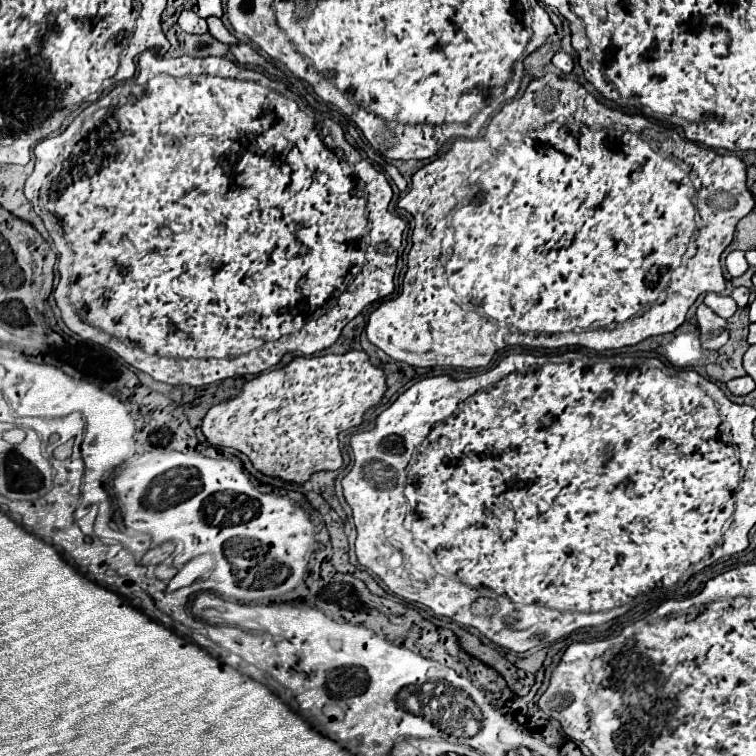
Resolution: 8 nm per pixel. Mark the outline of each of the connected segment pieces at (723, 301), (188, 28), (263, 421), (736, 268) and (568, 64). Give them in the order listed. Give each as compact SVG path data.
M709 293L705 295L705 301L703 301L707 307L711 307L719 317L723 319L729 319L735 311L737 311L737 303L727 297L727 295L717 295L717 293Z
M181 11L179 15L179 27L185 31L185 33L207 33L207 23L205 19L201 19L197 13L193 11Z
M349 351L343 355L319 355L297 357L283 369L263 373L243 385L243 391L221 405L215 405L203 417L203 435L207 441L219 447L233 447L245 453L253 467L265 475L279 477L283 481L305 483L311 473L339 469L343 465L337 433L361 423L363 413L377 405L385 393L385 373L369 363L365 351Z
M731 251L727 257L725 257L725 267L729 271L731 277L739 277L747 271L747 261L745 261L745 253L743 251Z
M557 51L551 63L553 63L561 73L565 73L565 75L569 75L569 73L573 71L573 59L571 59L571 55L567 55L565 51Z

